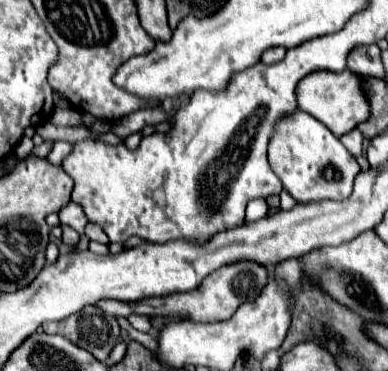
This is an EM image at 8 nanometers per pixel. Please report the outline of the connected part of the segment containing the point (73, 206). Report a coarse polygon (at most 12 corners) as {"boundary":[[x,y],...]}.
{"boundary":[[77,203],[59,211],[61,225],[85,235],[87,217]]}

